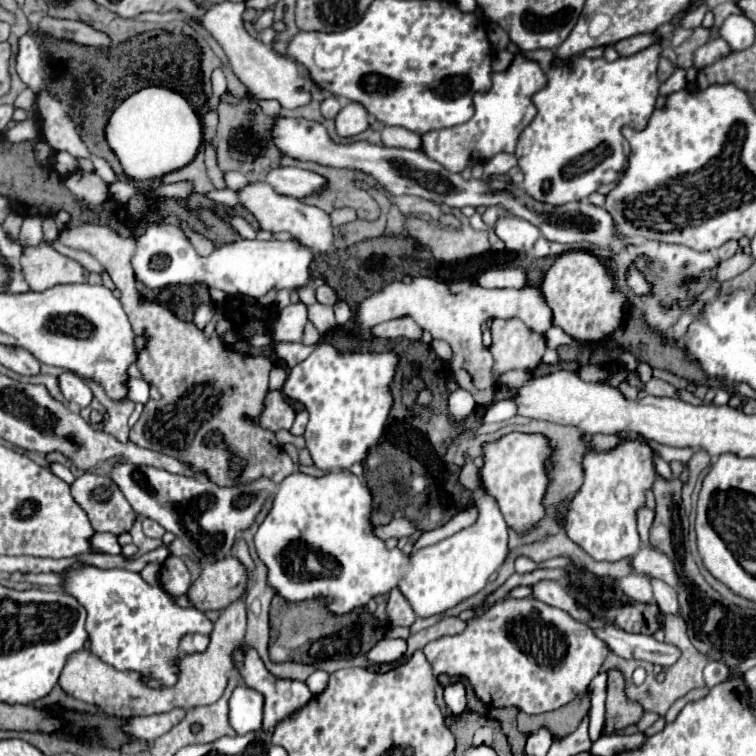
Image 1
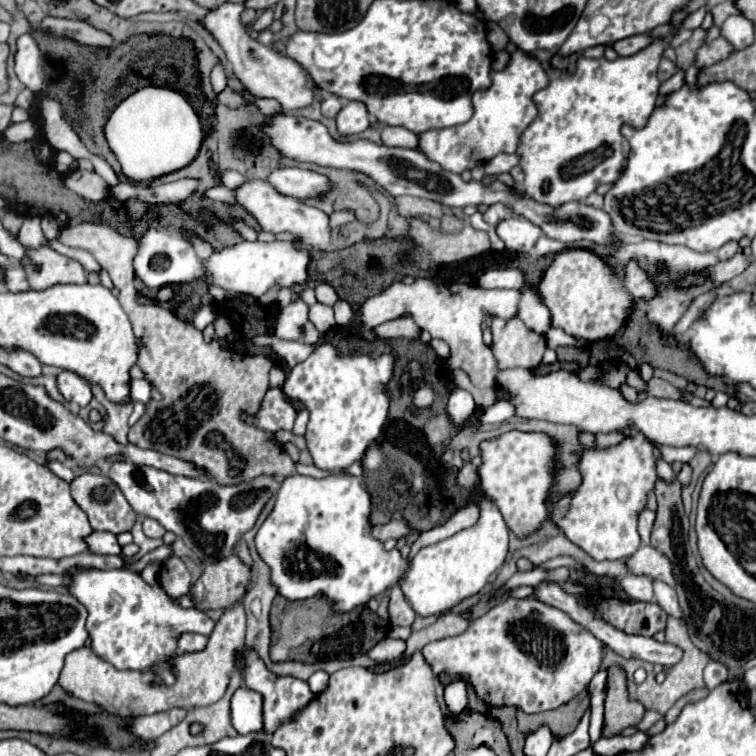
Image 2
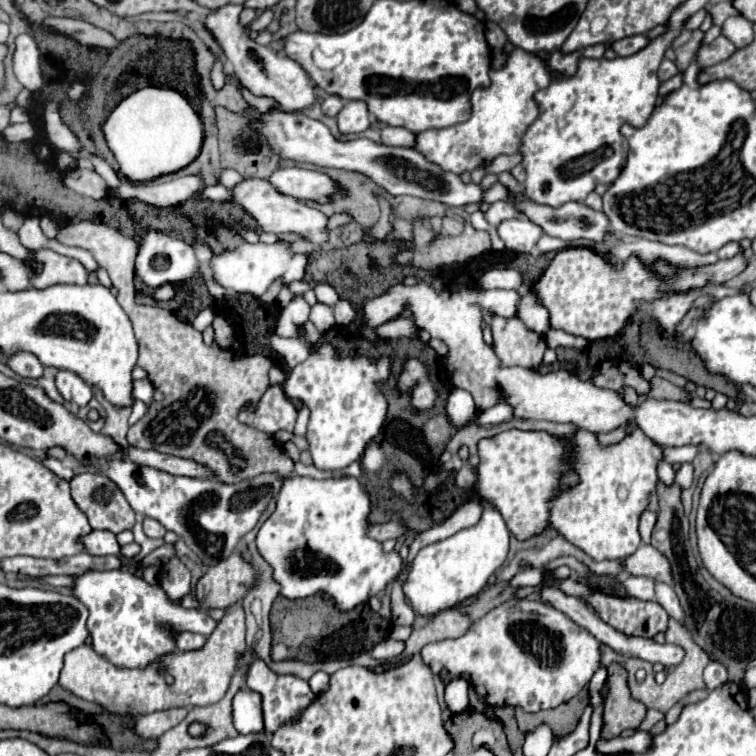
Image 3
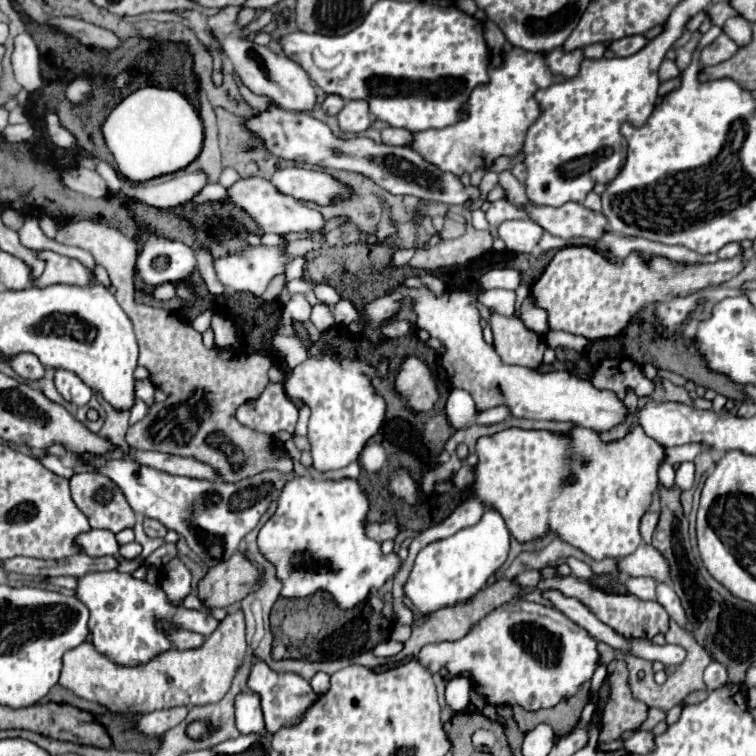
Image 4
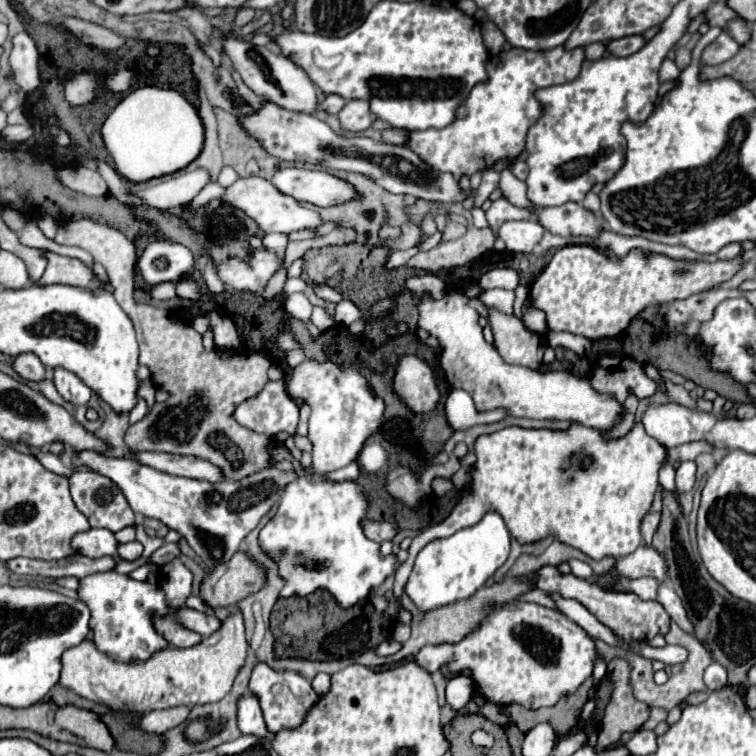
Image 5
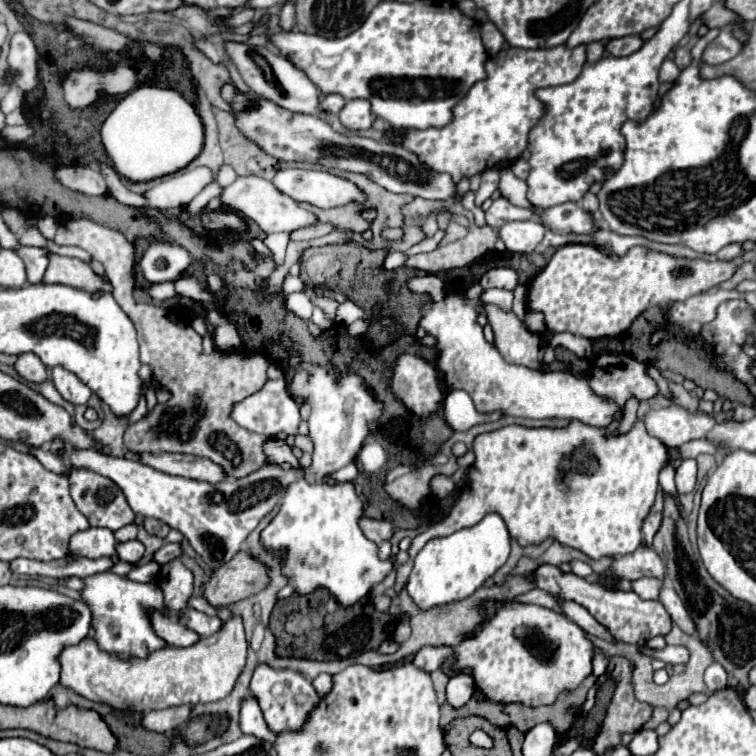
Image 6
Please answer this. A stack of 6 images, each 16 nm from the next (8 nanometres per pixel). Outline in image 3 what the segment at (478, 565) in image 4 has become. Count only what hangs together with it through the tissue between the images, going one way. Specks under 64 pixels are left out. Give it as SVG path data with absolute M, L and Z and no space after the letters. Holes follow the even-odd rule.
M480 500L480 504L482 516L478 524L460 530L446 540L430 544L416 554L414 564L408 568L406 580L402 582L402 590L416 614L434 616L436 612L452 608L478 594L488 584L488 578L506 562L510 536L506 522L494 504L486 500Z

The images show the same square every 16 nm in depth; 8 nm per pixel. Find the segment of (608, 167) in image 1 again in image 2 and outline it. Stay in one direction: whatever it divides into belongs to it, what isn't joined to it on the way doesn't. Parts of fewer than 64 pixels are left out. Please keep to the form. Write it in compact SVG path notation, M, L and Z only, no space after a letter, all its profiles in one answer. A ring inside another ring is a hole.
M658 38L652 42L648 48L628 56L628 58L616 58L616 60L590 60L584 56L576 58L576 68L574 72L568 70L556 70L550 68L550 50L536 50L529 53L542 62L542 68L548 72L548 86L542 88L540 92L534 94L534 104L538 108L536 120L522 132L518 150L516 154L520 156L520 168L524 172L524 192L544 204L550 206L560 206L572 200L586 200L588 194L592 194L598 184L612 184L620 178L620 174L626 168L626 158L628 158L628 142L622 136L620 128L624 124L640 130L646 126L658 98L658 86L660 80L656 76L662 50L664 50L666 38Z

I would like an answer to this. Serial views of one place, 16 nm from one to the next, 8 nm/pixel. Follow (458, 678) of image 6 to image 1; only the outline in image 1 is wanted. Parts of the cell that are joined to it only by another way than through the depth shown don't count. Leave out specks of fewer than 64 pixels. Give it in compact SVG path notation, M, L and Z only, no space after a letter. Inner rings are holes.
M456 682L456 684L448 686L448 688L444 688L444 702L446 702L448 712L462 714L466 710L466 690L464 690L464 684Z

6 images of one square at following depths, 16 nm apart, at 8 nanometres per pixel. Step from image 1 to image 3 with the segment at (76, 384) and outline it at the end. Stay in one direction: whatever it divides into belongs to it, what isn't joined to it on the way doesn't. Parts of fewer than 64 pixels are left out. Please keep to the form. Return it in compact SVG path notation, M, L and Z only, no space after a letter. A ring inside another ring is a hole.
M66 370L58 372L56 374L56 386L58 386L58 390L66 402L86 406L92 398L92 388L74 372L66 372Z

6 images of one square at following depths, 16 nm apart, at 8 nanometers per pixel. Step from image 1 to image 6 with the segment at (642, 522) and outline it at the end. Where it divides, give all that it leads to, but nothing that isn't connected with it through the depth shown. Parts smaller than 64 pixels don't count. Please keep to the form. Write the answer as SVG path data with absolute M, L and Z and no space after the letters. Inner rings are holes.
M650 512L650 514L644 518L642 534L644 534L644 542L646 542L648 546L652 544L652 538L654 538L654 534L656 534L658 528L660 528L660 520L662 520L662 514L658 514L658 512Z

